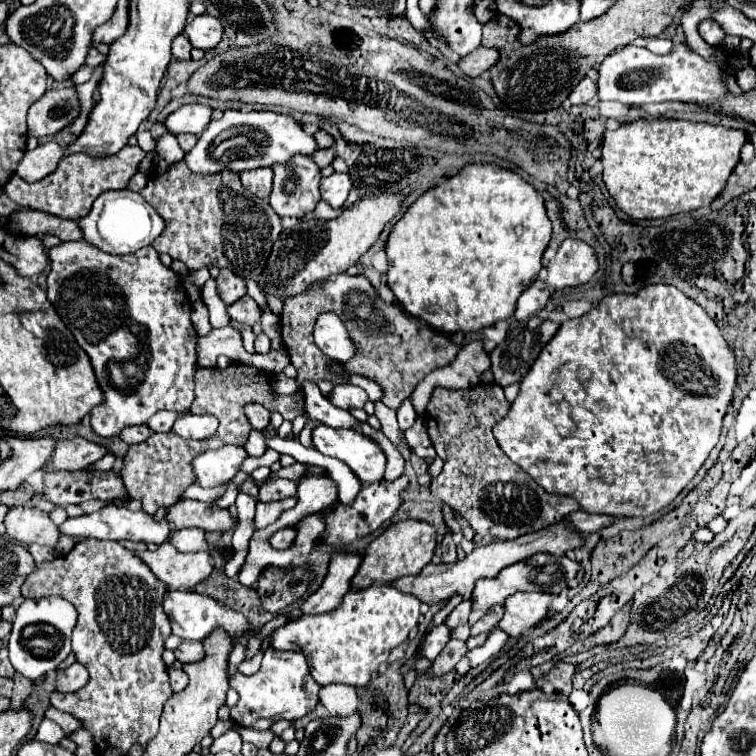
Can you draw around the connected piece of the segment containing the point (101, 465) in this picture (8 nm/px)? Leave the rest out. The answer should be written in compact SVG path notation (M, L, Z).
M107 453L103 458L90 465L90 470L108 471L114 468L117 459L112 453Z

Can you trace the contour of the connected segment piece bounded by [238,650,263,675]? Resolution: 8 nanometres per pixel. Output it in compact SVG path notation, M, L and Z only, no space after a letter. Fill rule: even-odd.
M259 650L251 659L244 660L239 666L238 671L242 674L250 675L256 673L261 666L263 653Z

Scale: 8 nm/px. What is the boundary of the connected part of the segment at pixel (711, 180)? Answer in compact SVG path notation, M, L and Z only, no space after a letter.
M636 120L618 130L606 130L602 138L602 180L622 212L635 220L668 218L708 206L726 186L728 176L740 162L740 148L748 140L744 130L684 120Z

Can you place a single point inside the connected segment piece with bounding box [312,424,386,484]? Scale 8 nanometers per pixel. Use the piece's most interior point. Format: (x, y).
(363, 456)

